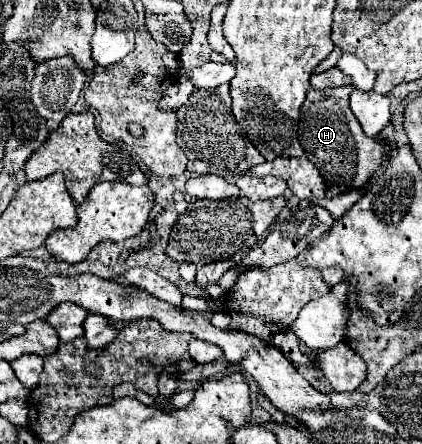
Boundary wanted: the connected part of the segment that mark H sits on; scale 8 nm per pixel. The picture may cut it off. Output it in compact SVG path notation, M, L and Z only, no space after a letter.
M354 85L348 87L334 87L326 91L308 89L308 95L300 107L300 129L298 129L298 141L310 161L322 169L322 177L326 177L328 193L326 197L336 197L342 193L348 193L350 189L360 189L374 177L380 169L380 165L390 157L386 153L384 143L378 141L378 137L366 137L356 121L356 117L350 113L348 107L348 95L352 93Z

